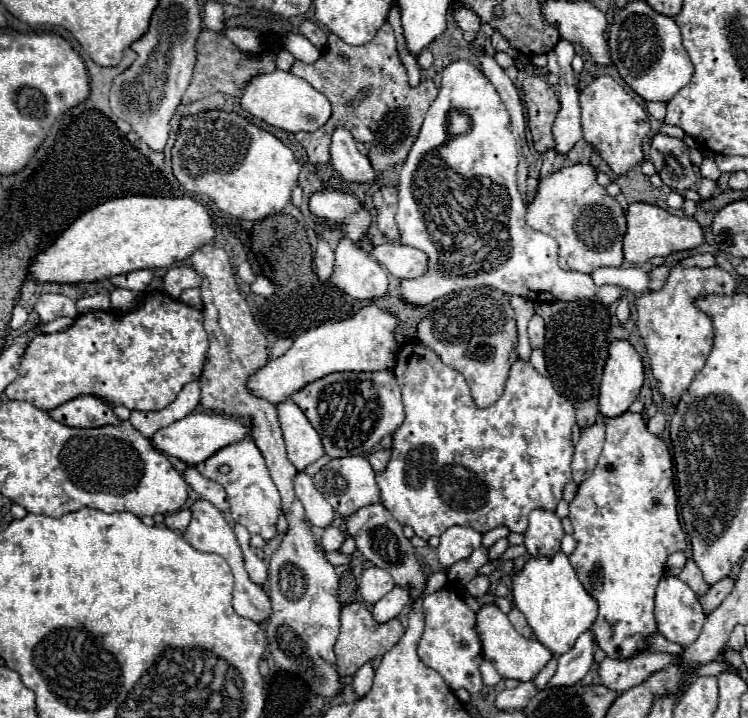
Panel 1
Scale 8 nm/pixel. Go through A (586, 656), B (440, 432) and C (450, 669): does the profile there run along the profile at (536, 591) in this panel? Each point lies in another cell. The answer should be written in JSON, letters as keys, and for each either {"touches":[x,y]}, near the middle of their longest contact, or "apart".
{"A":{"touches":[574,643]},"B":"apart","C":"apart"}

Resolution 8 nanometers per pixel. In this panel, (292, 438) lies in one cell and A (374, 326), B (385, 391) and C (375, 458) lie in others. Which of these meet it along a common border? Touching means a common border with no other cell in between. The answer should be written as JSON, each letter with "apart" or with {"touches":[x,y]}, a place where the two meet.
{"A":{"touches":[283,402]},"B":{"touches":[311,424]},"C":"apart"}

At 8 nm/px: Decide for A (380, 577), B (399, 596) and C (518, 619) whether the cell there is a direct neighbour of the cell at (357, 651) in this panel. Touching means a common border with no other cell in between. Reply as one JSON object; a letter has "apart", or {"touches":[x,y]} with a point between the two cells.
{"A":{"touches":[365,604]},"B":{"touches":[380,623]},"C":"apart"}

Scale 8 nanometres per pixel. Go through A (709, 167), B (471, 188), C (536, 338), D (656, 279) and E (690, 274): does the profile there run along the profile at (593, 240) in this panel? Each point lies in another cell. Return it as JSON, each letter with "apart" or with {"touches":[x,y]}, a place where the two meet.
{"A":"apart","B":{"touches":[555,241]},"C":"apart","D":"apart","E":"apart"}

